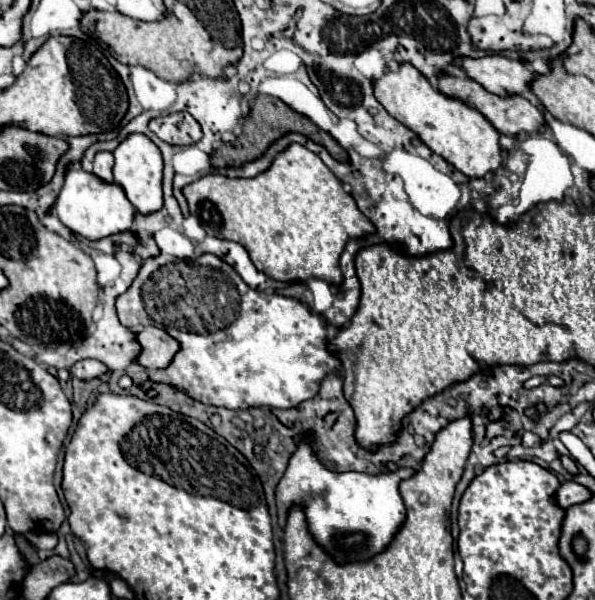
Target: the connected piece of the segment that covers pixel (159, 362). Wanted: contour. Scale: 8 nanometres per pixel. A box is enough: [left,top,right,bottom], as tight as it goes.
[138,327,180,369]

